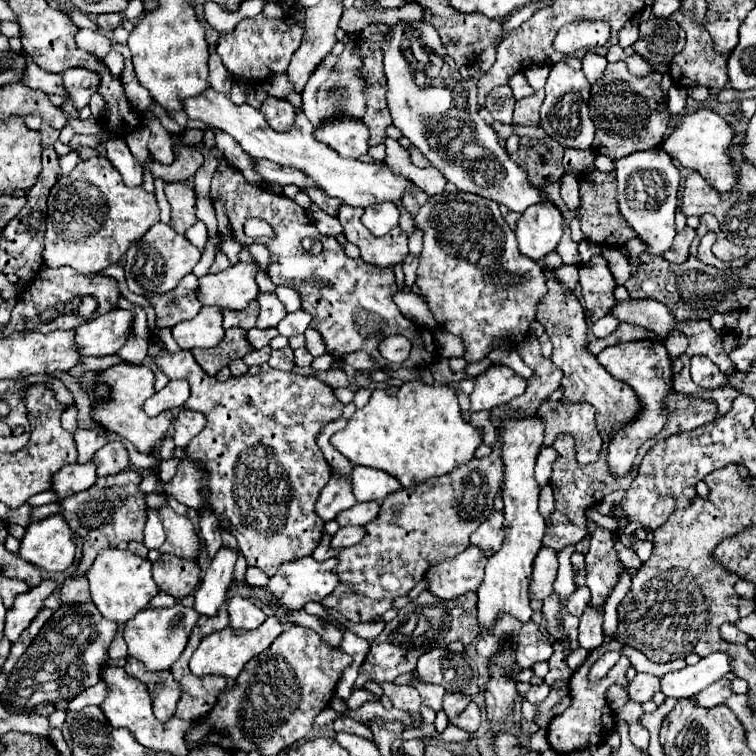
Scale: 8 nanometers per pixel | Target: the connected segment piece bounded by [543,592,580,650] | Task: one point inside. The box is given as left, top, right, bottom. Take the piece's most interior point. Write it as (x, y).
(560, 624)

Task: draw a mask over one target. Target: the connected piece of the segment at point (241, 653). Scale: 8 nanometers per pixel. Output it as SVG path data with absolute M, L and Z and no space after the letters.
M269 616L259 628L255 630L235 630L235 628L223 628L219 632L209 634L207 638L201 640L199 648L193 652L189 668L195 676L225 676L225 678L237 678L241 668L257 654L261 654L265 648L269 648L269 644L283 632L285 628L279 624L279 620L275 616Z

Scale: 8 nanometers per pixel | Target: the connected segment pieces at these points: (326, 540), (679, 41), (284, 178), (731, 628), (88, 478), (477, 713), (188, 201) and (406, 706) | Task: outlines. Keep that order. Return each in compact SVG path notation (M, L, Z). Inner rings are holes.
M323 534L319 546L313 550L311 556L313 556L315 560L327 560L327 558L333 558L333 556L337 554L337 550L333 550L329 544L331 544L331 536L329 536L329 534Z
M653 16L647 22L639 22L639 40L633 44L633 50L655 66L669 66L683 44L685 32L675 20Z
M257 160L257 172L261 174L263 180L273 182L273 184L295 184L299 190L307 190L307 188L319 188L315 180L311 180L305 172L299 172L297 168L289 168L289 166L279 166L273 164L269 160Z
M723 624L721 626L721 634L725 636L725 640L735 642L735 644L745 644L749 640L749 636L743 634L735 624Z
M93 460L85 466L69 464L53 476L51 490L57 494L57 502L61 502L67 496L73 496L77 492L83 492L83 490L91 488L95 484L95 480L97 480L97 474L93 472Z
M471 702L459 716L455 716L453 720L449 720L449 724L465 730L465 732L477 732L479 728L479 722L481 722L481 710L475 702Z
M183 182L165 184L165 196L171 204L171 222L169 222L169 226L177 234L185 234L185 230L197 222L193 186L183 184Z
M383 682L381 688L383 688L383 694L393 702L395 708L419 712L421 696L417 696L417 694L413 692L413 688L409 688L409 686L397 686L397 684L393 684L393 682Z

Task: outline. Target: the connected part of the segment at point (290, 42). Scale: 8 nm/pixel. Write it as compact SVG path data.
M259 14L255 20L241 20L231 32L223 32L217 44L217 54L223 66L239 80L257 84L265 82L277 74L285 74L293 52L299 48L305 26L293 18L265 18Z

